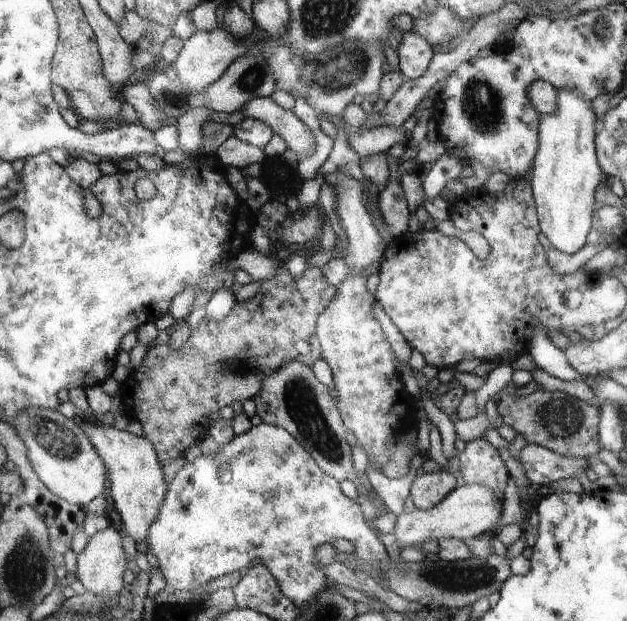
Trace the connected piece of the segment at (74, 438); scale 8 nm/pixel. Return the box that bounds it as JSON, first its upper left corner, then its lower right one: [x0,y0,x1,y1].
[16,409,109,506]

